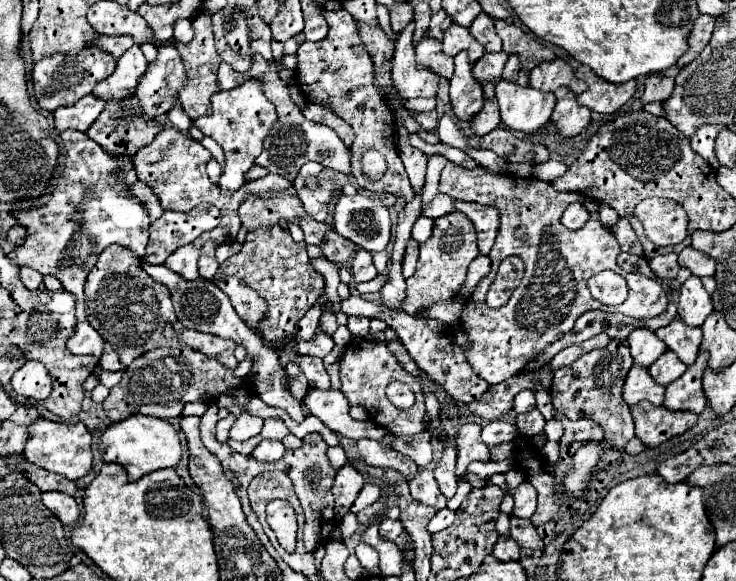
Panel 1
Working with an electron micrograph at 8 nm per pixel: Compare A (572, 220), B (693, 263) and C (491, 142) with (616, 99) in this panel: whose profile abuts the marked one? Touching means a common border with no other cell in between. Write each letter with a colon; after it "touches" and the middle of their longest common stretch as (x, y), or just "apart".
A: apart
B: apart
C: apart

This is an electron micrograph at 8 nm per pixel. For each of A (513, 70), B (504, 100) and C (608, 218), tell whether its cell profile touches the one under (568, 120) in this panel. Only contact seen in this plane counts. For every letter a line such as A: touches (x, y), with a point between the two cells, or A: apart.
A: apart
B: touches (554, 107)
C: apart

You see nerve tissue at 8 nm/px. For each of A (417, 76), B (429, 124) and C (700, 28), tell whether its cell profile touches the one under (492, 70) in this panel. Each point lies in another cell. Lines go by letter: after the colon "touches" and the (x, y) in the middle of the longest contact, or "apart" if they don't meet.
A: apart
B: apart
C: apart

